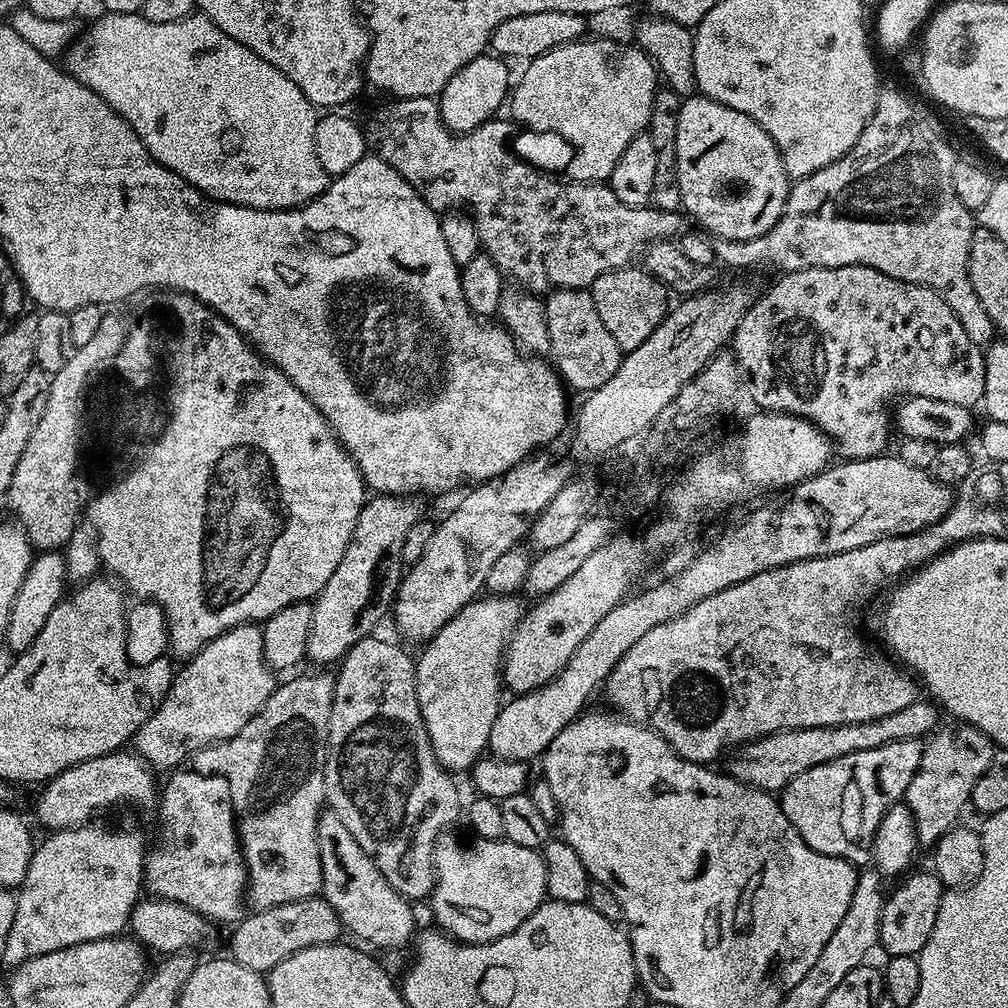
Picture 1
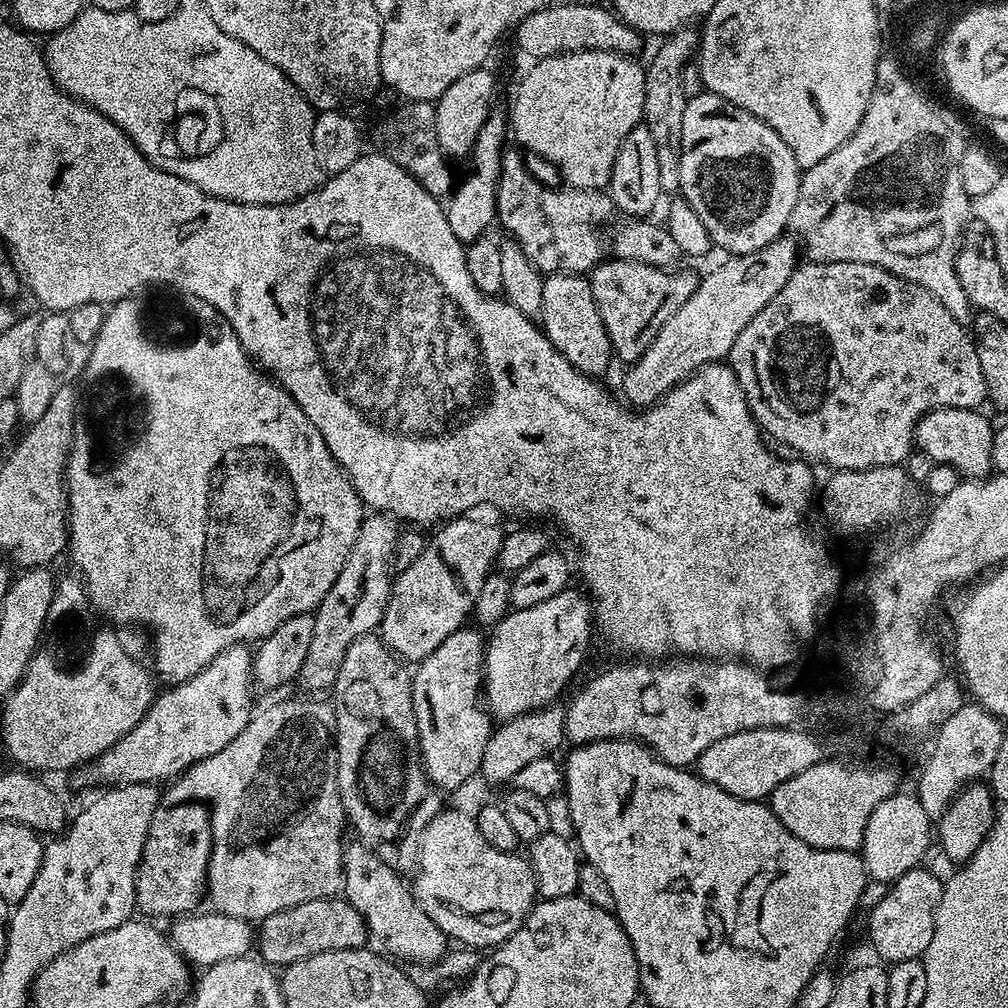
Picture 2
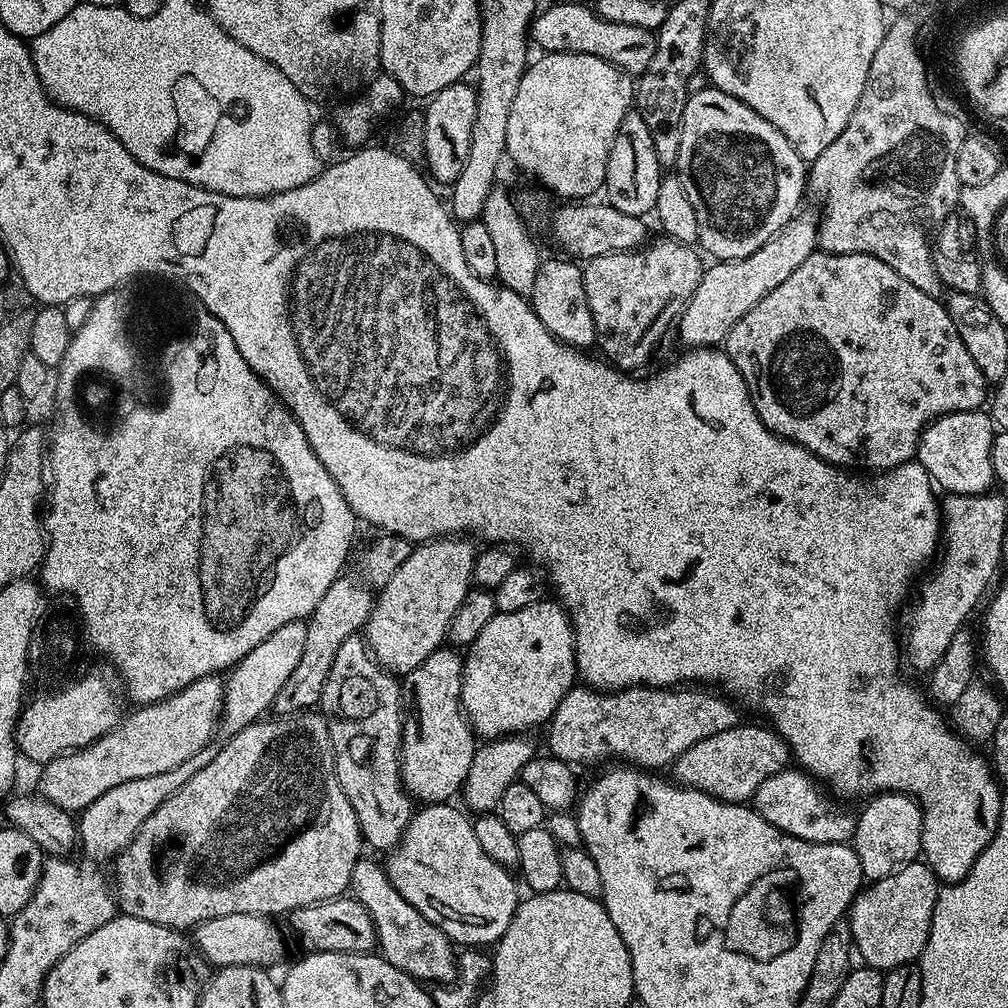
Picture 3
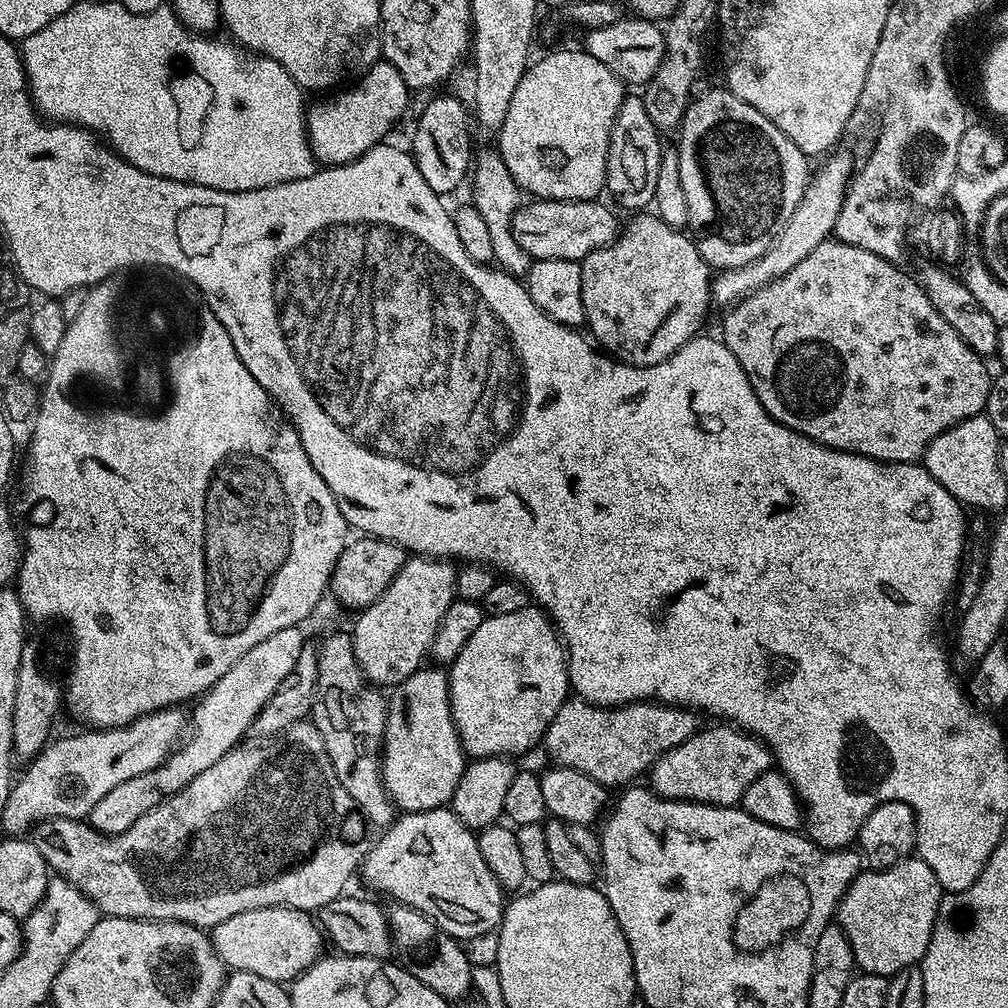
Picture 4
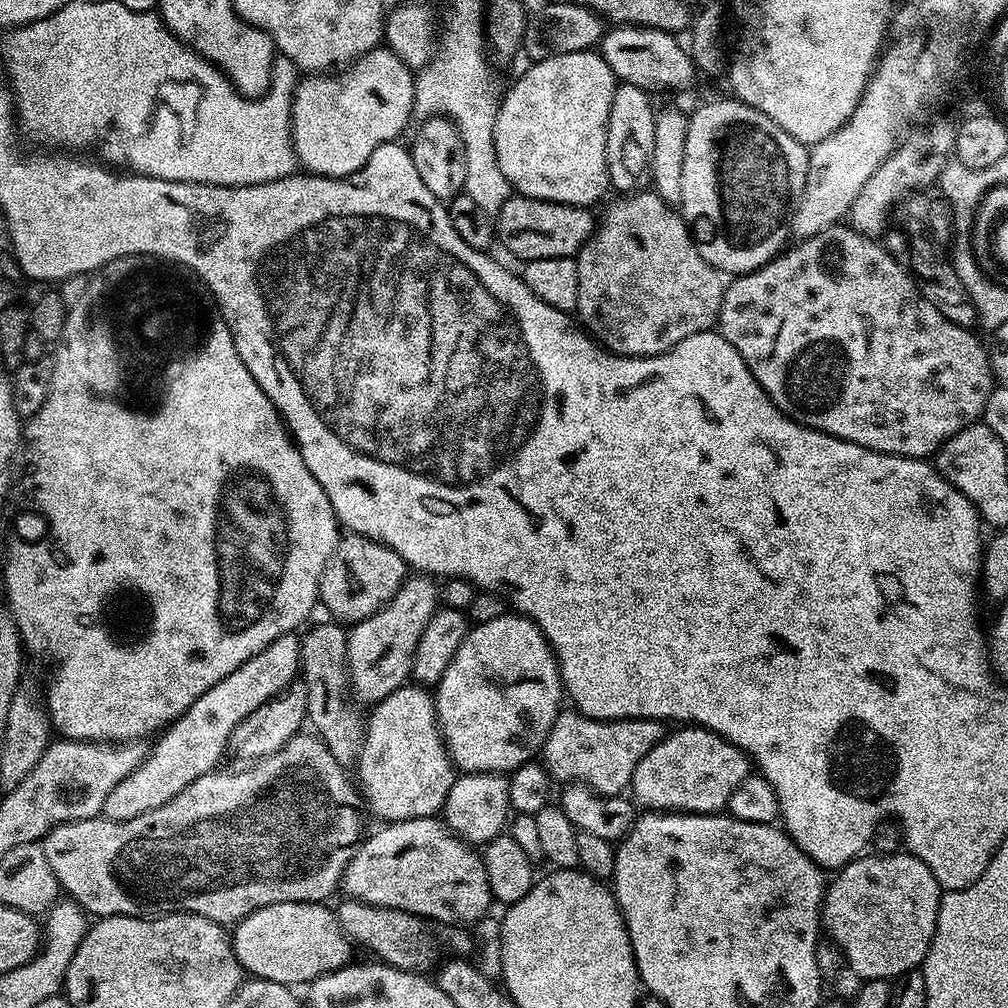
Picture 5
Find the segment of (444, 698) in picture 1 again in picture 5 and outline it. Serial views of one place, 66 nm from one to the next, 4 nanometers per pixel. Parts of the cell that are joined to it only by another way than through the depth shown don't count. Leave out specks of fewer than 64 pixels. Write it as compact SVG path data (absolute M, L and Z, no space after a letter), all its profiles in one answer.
M409 682L404 687L394 690L386 698L382 698L371 709L372 717L366 720L364 745L360 747L360 758L354 765L354 771L360 775L359 791L366 801L366 808L373 812L380 822L413 820L436 816L441 811L450 794L450 786L455 782L454 771L448 747L440 734L440 725L436 718L436 702L433 693L427 687Z

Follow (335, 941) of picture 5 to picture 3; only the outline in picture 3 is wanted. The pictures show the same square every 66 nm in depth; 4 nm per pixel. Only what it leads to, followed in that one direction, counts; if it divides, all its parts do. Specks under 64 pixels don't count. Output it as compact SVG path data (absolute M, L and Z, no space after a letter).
M226 914L222 918L210 918L194 929L196 951L209 965L216 964L212 966L217 969L235 964L276 964L284 956L284 936L276 924L279 923L275 919L258 914Z

